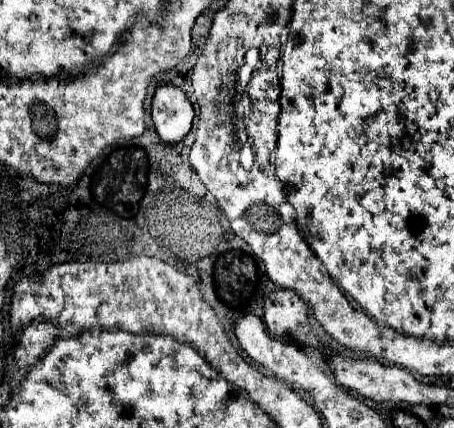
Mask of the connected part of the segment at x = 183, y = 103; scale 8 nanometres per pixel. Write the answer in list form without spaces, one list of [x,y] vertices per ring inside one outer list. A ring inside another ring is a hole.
[[[163,82],[157,86],[151,114],[159,136],[167,144],[181,142],[189,134],[195,116],[187,94],[171,82]]]

